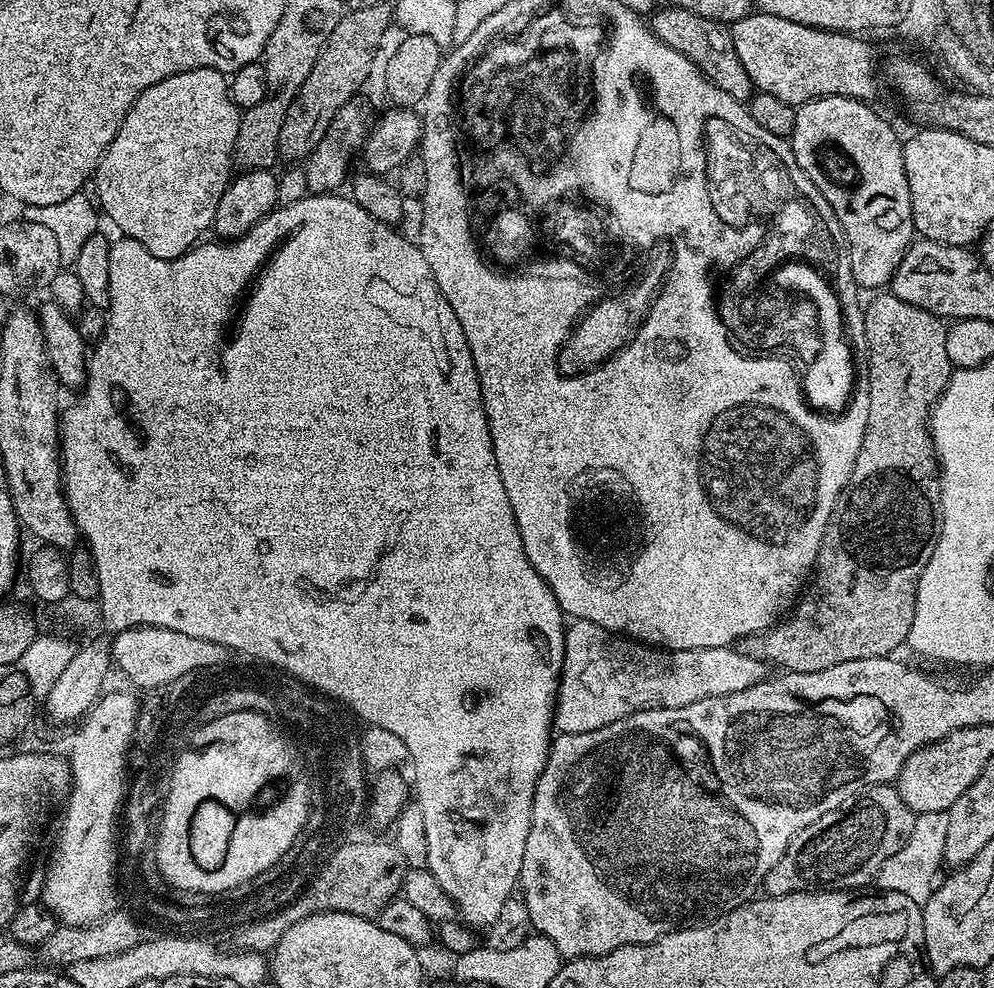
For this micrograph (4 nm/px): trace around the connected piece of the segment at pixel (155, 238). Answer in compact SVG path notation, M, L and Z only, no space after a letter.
M195 68L174 74L162 82L154 82L139 98L134 102L134 106L128 112L128 116L122 122L114 142L104 152L104 157L100 159L100 165L97 166L94 173L94 185L96 184L95 199L98 201L98 208L105 216L112 219L112 224L120 232L125 232L127 239L134 244L146 246L154 258L166 258L173 260L183 256L189 248L193 247L201 239L204 231L212 228L212 223L218 210L218 202L226 190L228 181L234 175L234 165L232 155L234 154L234 138L238 138L238 122L240 121L241 109L236 107L235 102L228 93L229 77L225 73L214 70L213 68Z

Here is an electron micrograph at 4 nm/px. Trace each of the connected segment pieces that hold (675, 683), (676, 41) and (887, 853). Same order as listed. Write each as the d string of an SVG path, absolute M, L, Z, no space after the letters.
M573 619L564 634L564 661L560 671L560 689L556 692L554 728L557 733L586 734L642 710L681 708L690 706L690 702L702 702L702 698L738 694L738 690L746 690L765 680L764 668L766 669L765 661L742 654L736 646L669 650L625 638L594 622Z
M669 5L662 10L657 9L651 15L650 27L664 44L678 50L712 84L718 86L721 92L730 94L732 98L743 104L752 98L755 88L750 82L746 68L739 61L731 29L727 25L718 20L702 18L701 15L696 15L685 8Z
M892 784L863 788L851 802L822 814L822 818L810 822L806 830L794 834L782 858L778 858L770 874L766 874L763 891L769 896L785 896L813 890L863 889L875 881L882 862L898 854L900 846L910 838L916 817L917 813L902 802Z

